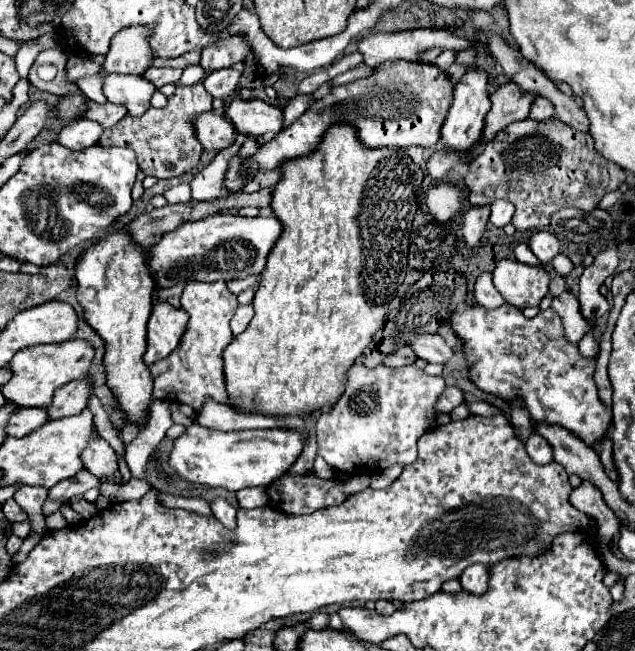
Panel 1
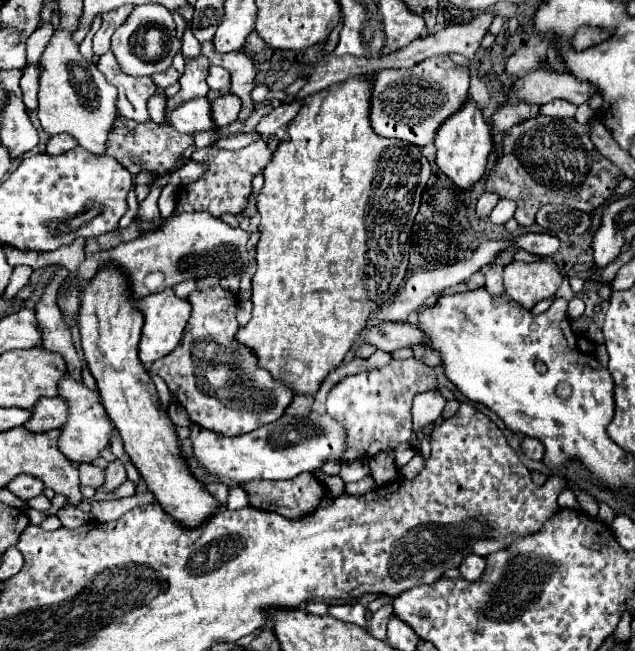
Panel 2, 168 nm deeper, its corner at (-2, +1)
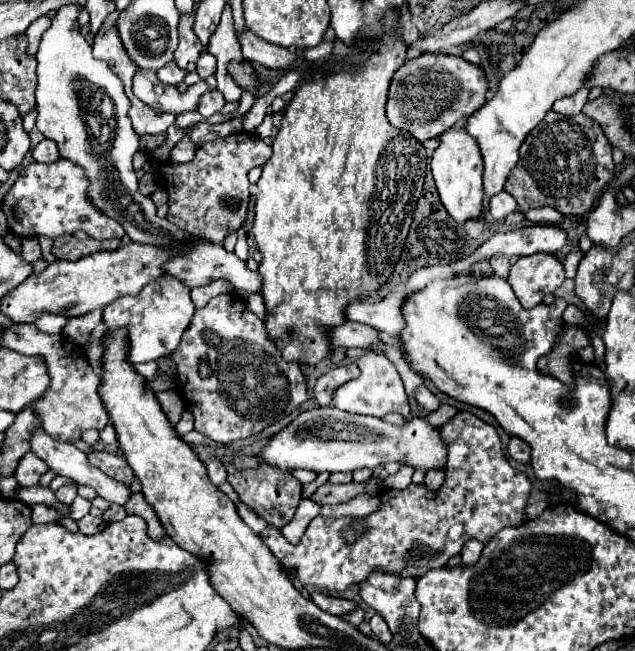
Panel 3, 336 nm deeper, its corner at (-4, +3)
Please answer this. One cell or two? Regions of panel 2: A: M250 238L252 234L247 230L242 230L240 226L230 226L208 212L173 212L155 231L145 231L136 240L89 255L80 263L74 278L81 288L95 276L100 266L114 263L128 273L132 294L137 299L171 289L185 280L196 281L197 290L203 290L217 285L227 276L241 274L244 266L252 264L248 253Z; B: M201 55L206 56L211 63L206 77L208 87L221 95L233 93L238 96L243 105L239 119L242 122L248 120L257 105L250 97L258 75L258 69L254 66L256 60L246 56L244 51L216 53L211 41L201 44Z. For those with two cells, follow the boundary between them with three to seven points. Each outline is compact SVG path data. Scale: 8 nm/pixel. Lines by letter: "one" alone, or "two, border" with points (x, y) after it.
A: one
B: two, border (211, 65), (221, 65), (230, 74), (231, 92)

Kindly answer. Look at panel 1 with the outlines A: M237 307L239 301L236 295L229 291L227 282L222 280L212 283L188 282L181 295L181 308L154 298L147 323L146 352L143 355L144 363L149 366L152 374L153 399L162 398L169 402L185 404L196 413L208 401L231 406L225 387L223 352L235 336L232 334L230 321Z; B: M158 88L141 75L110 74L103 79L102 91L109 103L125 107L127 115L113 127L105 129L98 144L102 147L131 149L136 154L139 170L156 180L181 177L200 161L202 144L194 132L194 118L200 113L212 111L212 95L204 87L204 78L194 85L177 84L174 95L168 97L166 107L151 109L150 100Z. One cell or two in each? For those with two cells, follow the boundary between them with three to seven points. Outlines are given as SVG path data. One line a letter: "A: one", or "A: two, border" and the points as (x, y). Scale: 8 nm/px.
A: two, border (181, 308), (187, 313), (188, 320), (180, 341), (167, 355), (148, 365)
B: two, border (150, 108), (137, 116), (127, 114)

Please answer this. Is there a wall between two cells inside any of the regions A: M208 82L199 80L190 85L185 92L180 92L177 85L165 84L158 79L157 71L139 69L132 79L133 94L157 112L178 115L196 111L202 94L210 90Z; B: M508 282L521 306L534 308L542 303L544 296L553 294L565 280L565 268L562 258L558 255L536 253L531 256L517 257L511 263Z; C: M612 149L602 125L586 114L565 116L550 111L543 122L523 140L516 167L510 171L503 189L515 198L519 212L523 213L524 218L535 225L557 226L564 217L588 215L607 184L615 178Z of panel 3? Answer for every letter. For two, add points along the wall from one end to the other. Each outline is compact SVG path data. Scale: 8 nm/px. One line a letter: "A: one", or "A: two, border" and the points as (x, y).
A: one
B: one
C: two, border (522, 212), (531, 208), (551, 206), (564, 216)

